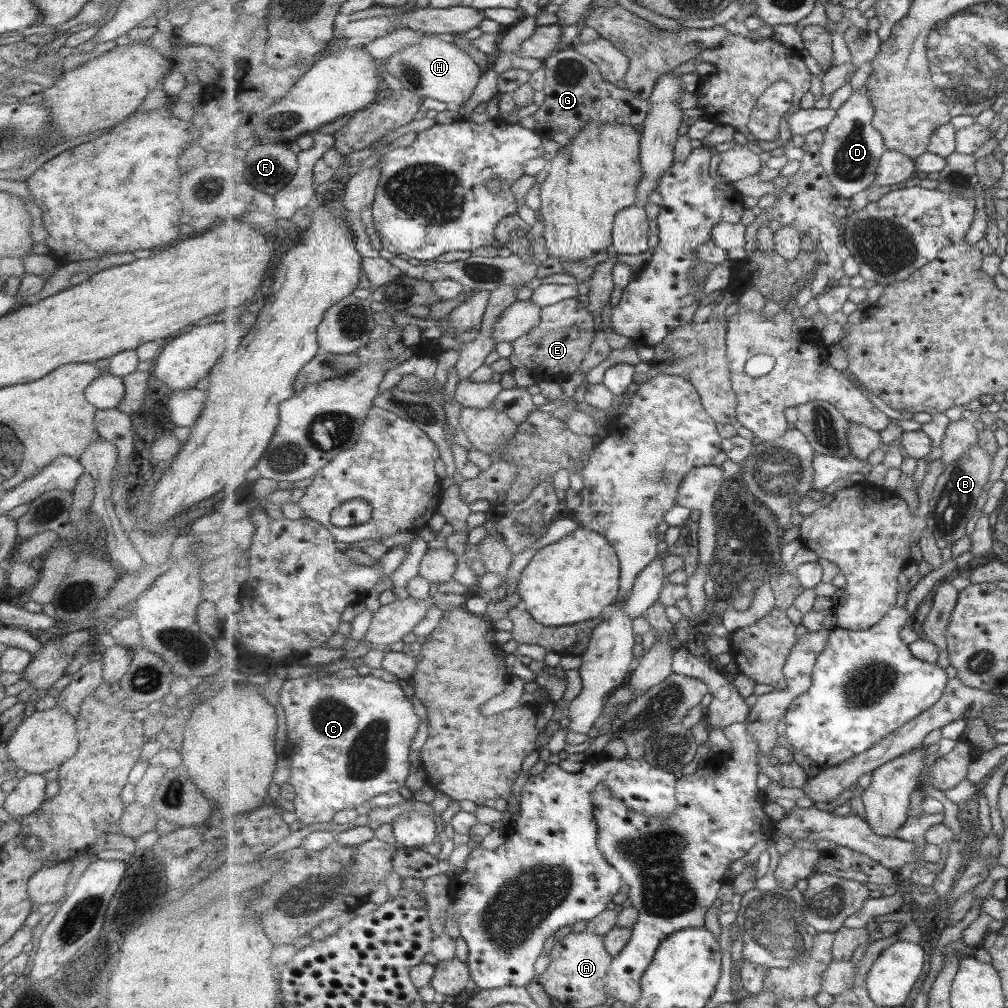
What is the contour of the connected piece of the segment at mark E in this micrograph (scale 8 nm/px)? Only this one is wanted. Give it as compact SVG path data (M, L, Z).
M577 297L542 308L541 322L513 345L513 353L508 359L514 369L538 368L532 370L537 380L543 376L560 375L561 372L572 374L587 358L598 325L596 316Z

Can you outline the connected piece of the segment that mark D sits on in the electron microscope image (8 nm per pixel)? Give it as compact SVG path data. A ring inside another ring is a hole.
M864 85L837 111L835 120L829 124L824 134L821 164L830 176L830 181L840 192L840 196L849 200L857 192L875 184L879 161L888 150L883 135L872 124L874 116L875 107L869 98L869 88Z

